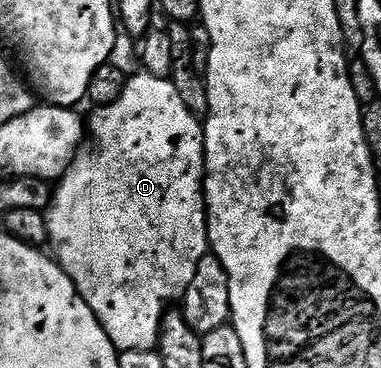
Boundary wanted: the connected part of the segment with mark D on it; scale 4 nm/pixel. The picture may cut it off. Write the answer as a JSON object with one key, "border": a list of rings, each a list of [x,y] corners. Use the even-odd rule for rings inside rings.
{"border":[[[140,71],[138,74],[130,77],[125,86],[125,90],[121,94],[121,98],[112,104],[105,104],[94,109],[91,120],[89,116],[89,140],[91,144],[86,150],[80,151],[76,156],[75,161],[69,166],[69,170],[64,174],[62,180],[58,181],[57,187],[54,189],[51,197],[51,207],[46,209],[45,219],[47,222],[47,238],[50,247],[55,247],[53,251],[54,259],[57,261],[63,273],[75,284],[75,289],[79,291],[79,296],[85,298],[85,302],[89,306],[89,310],[93,310],[93,314],[97,318],[97,322],[101,322],[101,326],[105,330],[105,334],[109,334],[109,338],[113,342],[113,346],[119,352],[128,352],[129,350],[152,350],[158,345],[159,333],[163,330],[163,318],[165,313],[172,307],[174,302],[182,301],[183,295],[189,290],[189,286],[193,282],[193,274],[197,274],[197,266],[209,255],[209,245],[207,243],[207,196],[203,193],[203,176],[207,172],[205,170],[205,142],[203,141],[203,124],[200,117],[194,116],[189,110],[189,106],[185,106],[181,94],[177,94],[177,86],[174,79],[165,76],[154,76],[145,71]]]}

